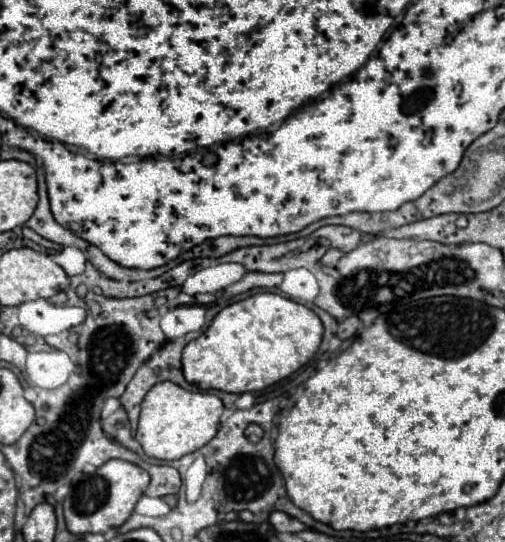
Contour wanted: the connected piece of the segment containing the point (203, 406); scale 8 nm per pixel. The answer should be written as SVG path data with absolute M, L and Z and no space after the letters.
M172 381L156 383L142 401L136 441L142 445L144 453L154 459L180 459L188 453L204 447L218 431L220 415L224 411L222 401L212 393L186 391Z

